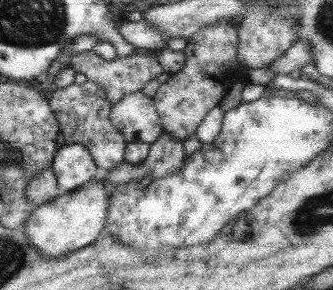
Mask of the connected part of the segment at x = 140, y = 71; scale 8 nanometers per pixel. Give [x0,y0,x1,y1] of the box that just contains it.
[71,50,166,105]

